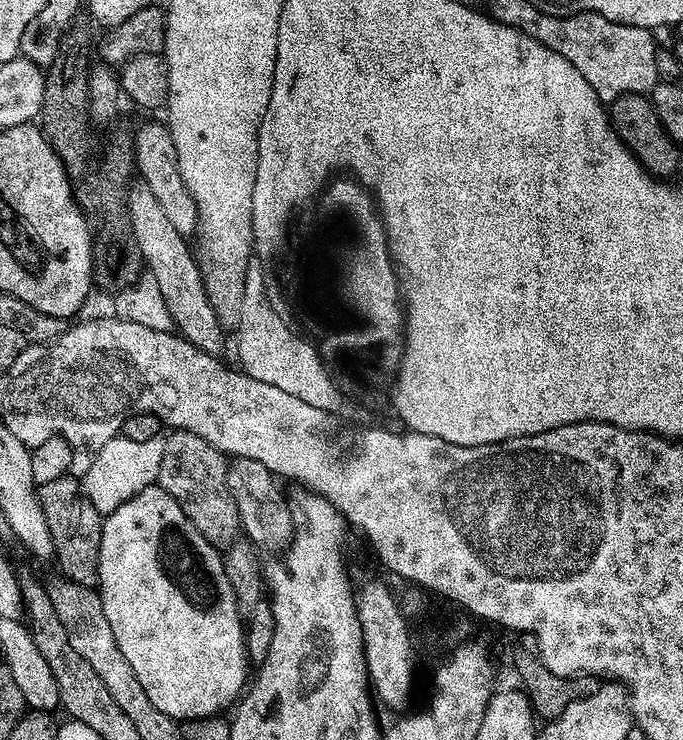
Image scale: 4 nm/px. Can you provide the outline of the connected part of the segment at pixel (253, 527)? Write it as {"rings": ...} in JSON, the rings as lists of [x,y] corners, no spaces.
{"rings":[[[237,456],[228,460],[226,482],[234,498],[234,506],[238,506],[238,518],[243,535],[260,550],[287,549],[294,535],[292,509],[286,496],[280,493],[280,488],[276,485],[279,484],[277,477],[273,476],[270,470],[266,470],[262,462],[254,462],[254,458]]]}

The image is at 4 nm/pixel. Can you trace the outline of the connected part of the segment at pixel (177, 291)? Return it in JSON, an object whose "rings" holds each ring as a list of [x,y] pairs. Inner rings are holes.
{"rings":[[[136,182],[128,190],[128,217],[134,234],[134,242],[138,242],[138,250],[144,259],[145,269],[158,282],[158,290],[170,310],[170,318],[175,331],[203,352],[219,353],[224,344],[225,329],[216,316],[214,306],[210,306],[208,291],[204,285],[204,273],[200,270],[199,259],[188,249],[189,241],[178,230],[158,206],[154,194],[143,182]]]}

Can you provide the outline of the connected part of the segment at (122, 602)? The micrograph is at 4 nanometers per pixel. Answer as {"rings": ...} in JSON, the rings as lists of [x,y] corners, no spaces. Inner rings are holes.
{"rings":[[[143,488],[103,517],[98,591],[122,658],[130,662],[142,690],[162,714],[181,722],[218,716],[241,699],[250,680],[246,624],[236,605],[224,557],[221,549],[198,534],[194,522],[164,488]]]}

